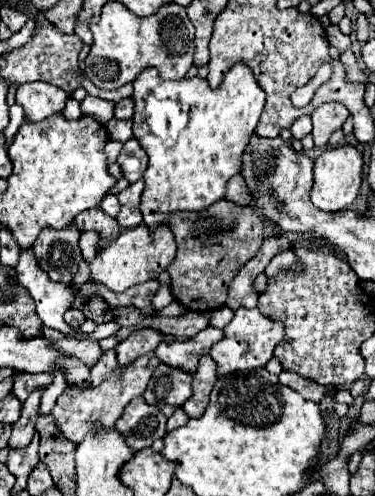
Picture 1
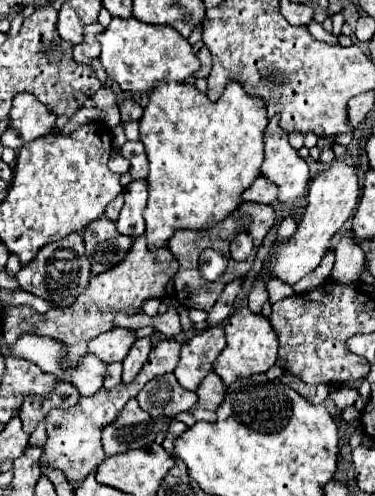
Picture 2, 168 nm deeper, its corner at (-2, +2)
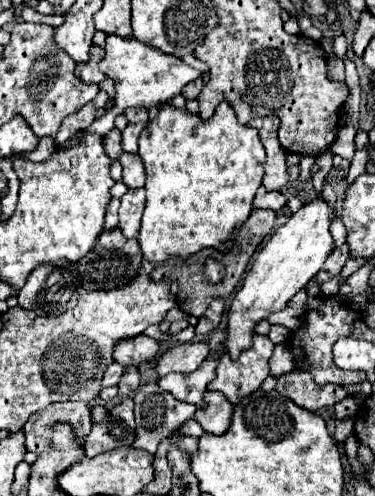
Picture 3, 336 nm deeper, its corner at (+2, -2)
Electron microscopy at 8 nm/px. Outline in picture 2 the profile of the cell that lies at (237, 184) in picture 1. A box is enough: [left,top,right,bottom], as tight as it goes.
[243,176,277,204]

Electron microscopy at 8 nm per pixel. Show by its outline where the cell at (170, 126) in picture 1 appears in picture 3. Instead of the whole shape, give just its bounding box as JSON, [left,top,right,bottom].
[139,102,265,264]

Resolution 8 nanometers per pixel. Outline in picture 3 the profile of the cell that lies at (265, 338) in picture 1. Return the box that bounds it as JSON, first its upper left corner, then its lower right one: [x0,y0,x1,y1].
[209,334,273,404]

